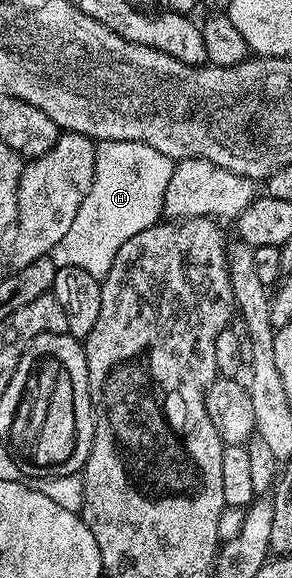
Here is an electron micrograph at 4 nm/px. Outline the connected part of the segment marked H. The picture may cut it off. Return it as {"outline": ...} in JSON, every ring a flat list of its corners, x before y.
{"outline":[[98,141,93,186,89,186,89,194,85,194,73,226,69,226,65,238,49,253,55,267,78,266,88,274,107,276,113,258,117,258,117,250,121,250,133,234,141,234,141,230,160,223,165,190,169,178,173,178,175,165,176,161,161,154,161,150,153,150,153,146,141,142]]}

